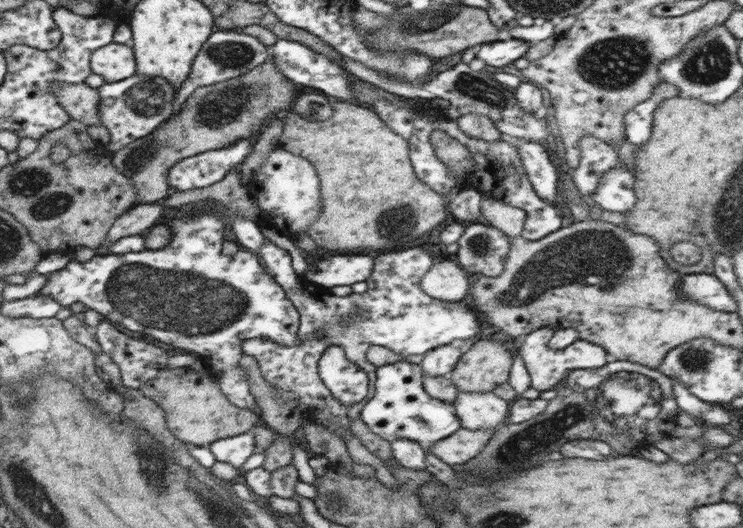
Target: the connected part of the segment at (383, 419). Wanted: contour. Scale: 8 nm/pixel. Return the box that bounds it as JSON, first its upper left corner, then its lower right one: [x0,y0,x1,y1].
[360,361,461,483]

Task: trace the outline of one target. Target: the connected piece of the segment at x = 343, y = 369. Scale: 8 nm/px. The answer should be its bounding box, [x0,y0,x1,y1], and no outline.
[317,345,368,405]

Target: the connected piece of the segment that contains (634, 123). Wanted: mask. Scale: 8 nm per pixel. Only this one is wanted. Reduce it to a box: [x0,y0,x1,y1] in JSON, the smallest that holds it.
[624,98,661,150]

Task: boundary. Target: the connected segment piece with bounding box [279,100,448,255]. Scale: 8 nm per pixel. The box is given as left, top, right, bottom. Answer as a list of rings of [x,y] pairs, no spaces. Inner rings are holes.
[[[341,100],[334,102],[332,108],[334,114],[322,122],[310,122],[296,112],[285,113],[283,132],[279,138],[279,148],[308,158],[318,170],[324,210],[318,224],[312,226],[308,234],[316,241],[318,247],[328,250],[350,250],[354,255],[364,254],[366,248],[394,250],[400,244],[412,242],[444,222],[448,215],[444,198],[416,178],[412,162],[408,158],[408,142],[402,136],[394,134],[378,118],[378,114],[374,114],[368,108],[360,108],[350,104],[350,101]]]

